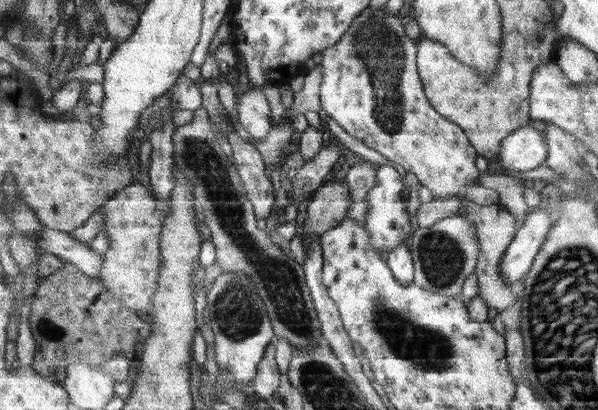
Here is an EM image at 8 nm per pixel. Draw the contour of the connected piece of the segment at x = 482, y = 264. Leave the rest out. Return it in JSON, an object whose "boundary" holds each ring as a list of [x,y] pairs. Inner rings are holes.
{"boundary":[[[461,199],[459,215],[465,218],[471,226],[476,227],[474,232],[475,239],[478,243],[478,256],[473,273],[476,274],[478,286],[477,296],[482,299],[482,302],[484,302],[486,306],[494,309],[494,314],[499,314],[504,308],[512,306],[512,304],[518,300],[518,296],[508,289],[508,285],[501,277],[501,272],[499,271],[501,256],[507,249],[508,244],[510,244],[517,229],[515,218],[511,214],[508,214],[506,206],[498,202],[490,206],[480,206],[466,199]]]}

